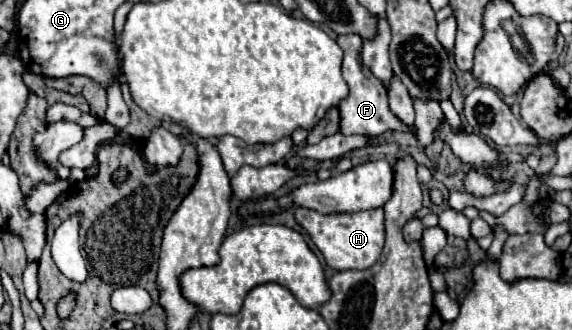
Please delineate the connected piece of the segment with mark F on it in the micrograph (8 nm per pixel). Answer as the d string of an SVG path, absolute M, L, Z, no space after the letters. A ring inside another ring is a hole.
M356 34L350 36L338 36L338 44L344 50L344 62L342 62L342 76L350 86L350 94L348 98L344 98L338 104L340 110L340 134L344 136L352 136L352 134L360 134L360 136L380 136L386 130L404 130L404 132L416 132L410 126L404 126L388 108L388 92L384 90L384 86L380 86L380 80L362 64L360 58L360 50L362 50L362 38Z

